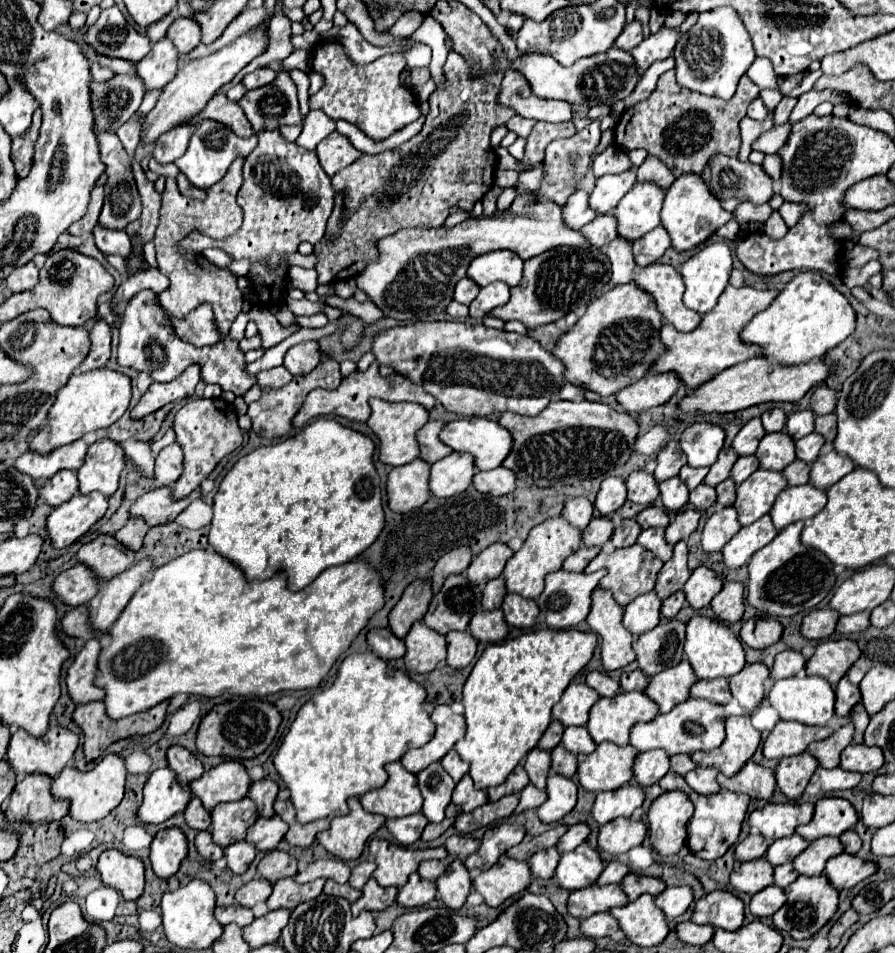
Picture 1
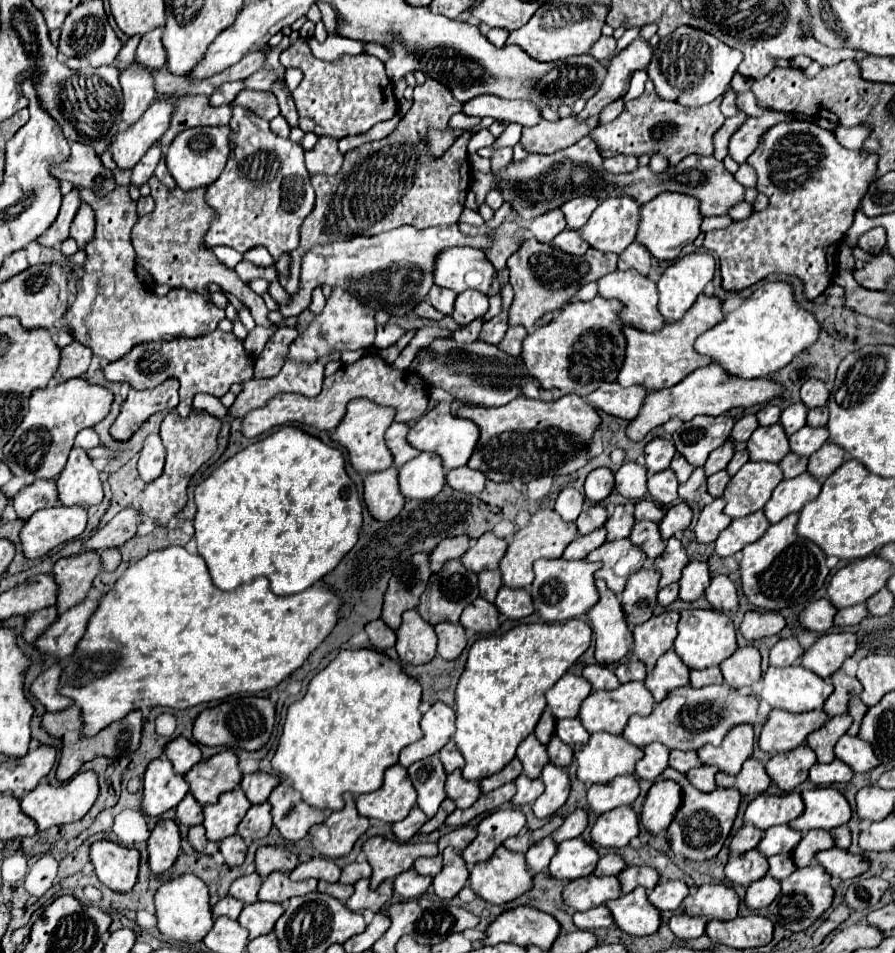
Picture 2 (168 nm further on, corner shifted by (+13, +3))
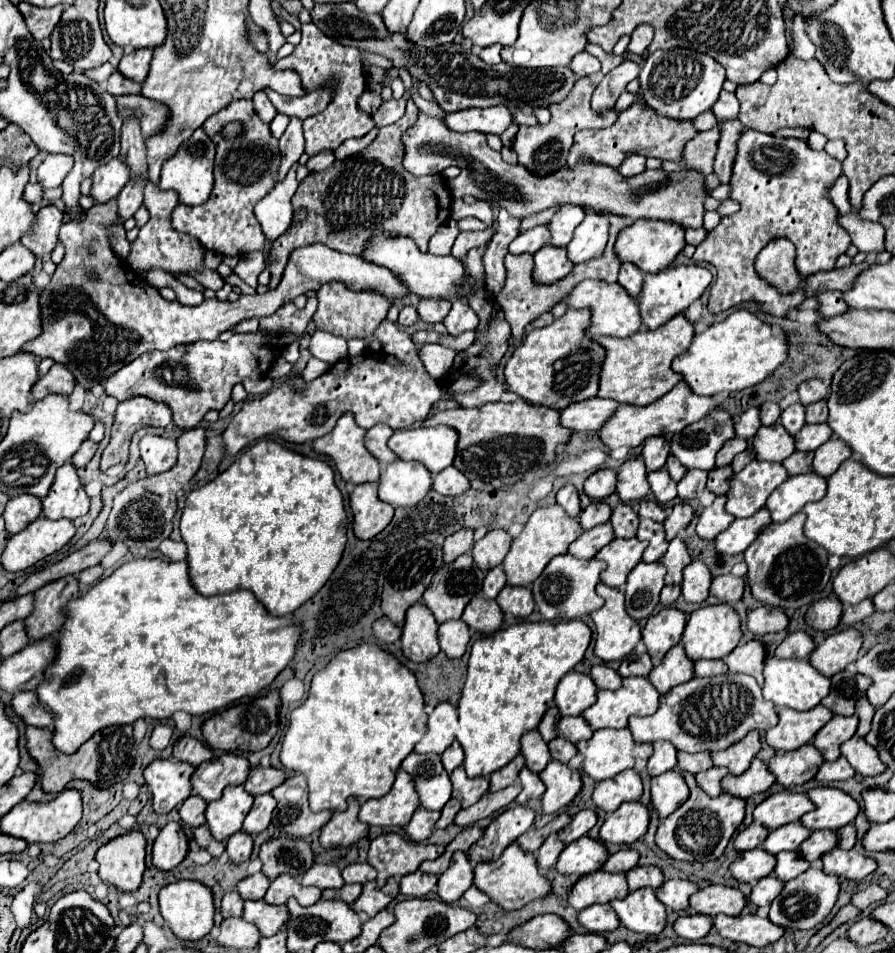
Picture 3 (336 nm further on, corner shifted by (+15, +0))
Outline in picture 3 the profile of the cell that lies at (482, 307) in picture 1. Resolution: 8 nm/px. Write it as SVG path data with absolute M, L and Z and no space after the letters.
M453 300L453 308L445 316L443 324L447 326L447 332L451 336L457 336L457 334L461 334L465 330L475 330L477 324L479 324L479 316L463 300Z

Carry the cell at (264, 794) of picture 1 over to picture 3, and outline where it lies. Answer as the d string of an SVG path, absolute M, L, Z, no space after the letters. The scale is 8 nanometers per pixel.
M253 768L249 772L247 782L243 786L245 786L245 790L249 790L251 796L259 796L259 794L267 794L275 786L283 784L285 778L287 778L287 774L283 770L275 770L275 768Z

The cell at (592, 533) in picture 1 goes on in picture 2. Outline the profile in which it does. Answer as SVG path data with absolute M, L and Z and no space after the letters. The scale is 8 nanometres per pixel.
M597 503L597 505L589 505L587 509L583 509L581 515L577 517L575 525L577 525L581 535L587 535L587 533L595 531L597 527L605 525L605 521L607 521L607 511L603 505Z

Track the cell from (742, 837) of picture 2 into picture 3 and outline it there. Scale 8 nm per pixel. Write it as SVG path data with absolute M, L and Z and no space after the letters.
M751 824L751 826L747 826L745 830L741 830L739 834L737 834L737 838L735 838L735 848L739 850L739 852L743 852L743 850L749 850L749 846L761 846L763 844L763 840L767 838L767 834L769 834L769 830L767 828L761 828L759 824Z

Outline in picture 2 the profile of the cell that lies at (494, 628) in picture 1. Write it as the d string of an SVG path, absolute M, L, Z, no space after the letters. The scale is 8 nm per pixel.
M477 597L469 607L465 607L461 615L461 625L467 631L489 635L499 627L499 611L493 603Z

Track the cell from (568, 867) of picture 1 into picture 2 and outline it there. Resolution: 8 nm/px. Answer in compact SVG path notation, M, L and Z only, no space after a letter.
M581 837L563 841L559 845L559 853L551 859L549 873L557 879L579 879L583 875L591 875L599 863L599 853L585 843Z

